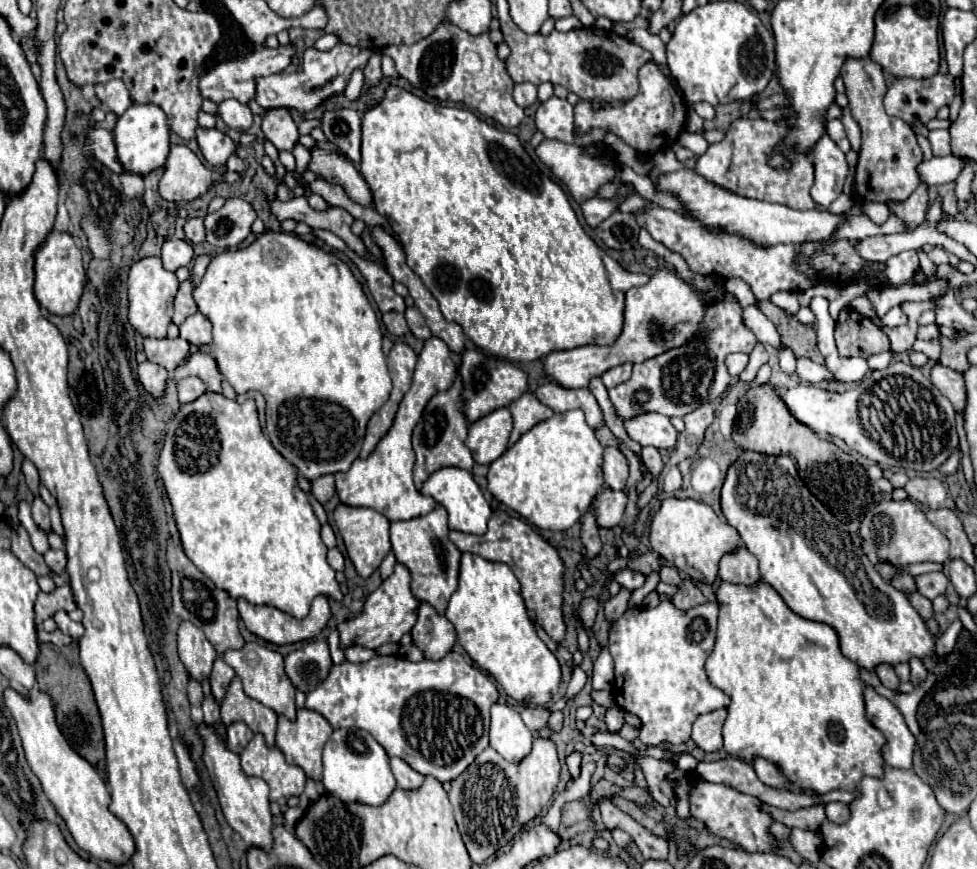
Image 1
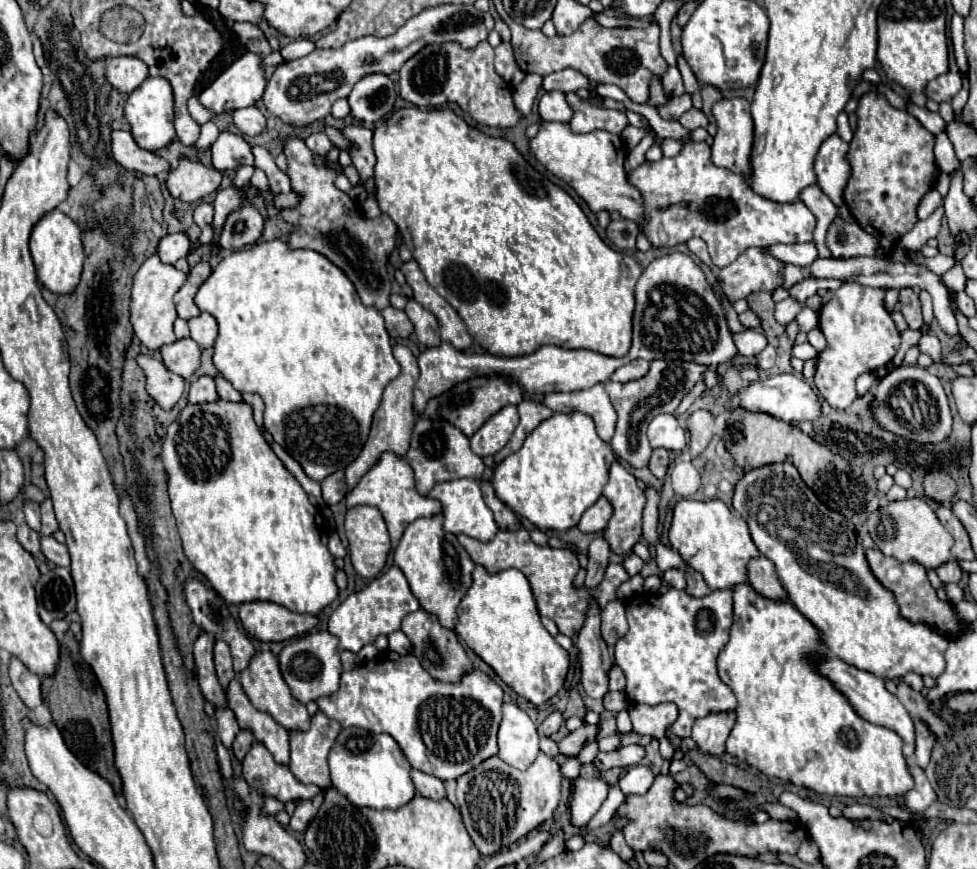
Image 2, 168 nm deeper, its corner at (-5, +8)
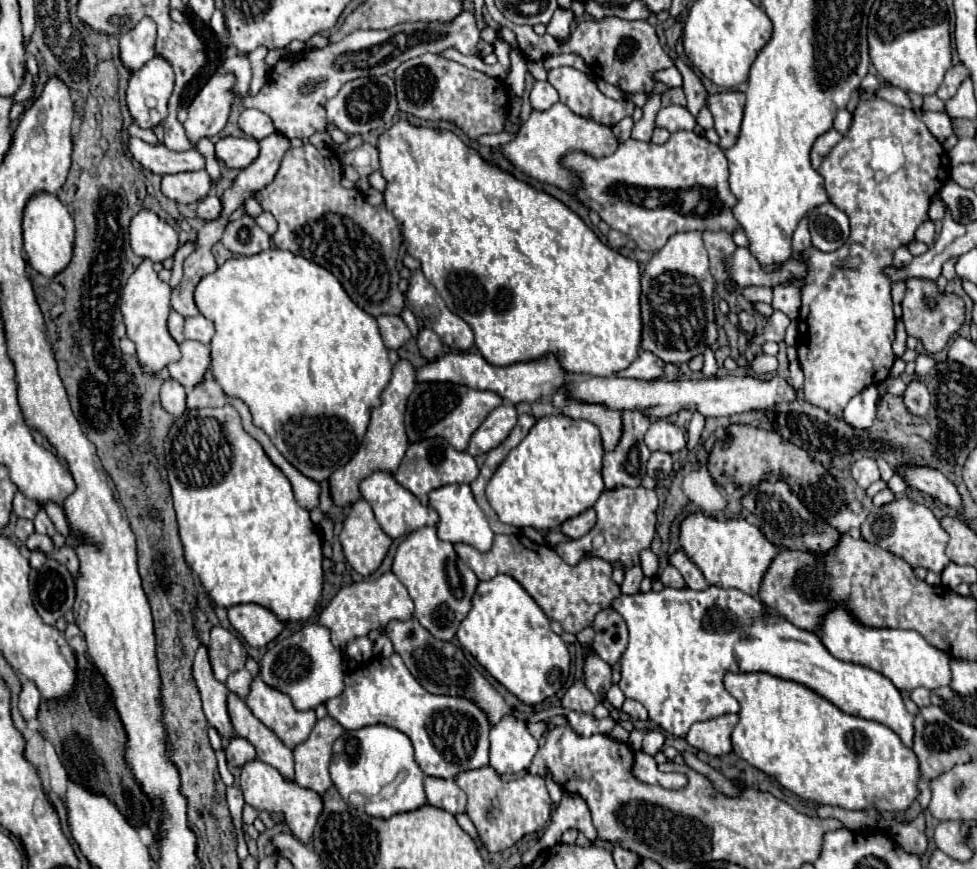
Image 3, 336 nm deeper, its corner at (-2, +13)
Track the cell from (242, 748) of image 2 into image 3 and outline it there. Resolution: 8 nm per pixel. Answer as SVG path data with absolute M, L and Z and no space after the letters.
M234 736L234 738L230 740L228 748L226 748L226 758L228 758L230 764L234 764L234 766L240 768L242 764L254 760L254 758L256 758L256 752L254 752L254 746L252 746L246 738Z

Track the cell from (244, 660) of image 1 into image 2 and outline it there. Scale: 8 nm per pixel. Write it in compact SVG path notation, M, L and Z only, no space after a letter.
M259 651L259 653L251 659L249 667L241 673L239 683L243 685L243 691L245 691L245 695L249 697L249 701L253 703L253 707L259 709L259 711L269 713L269 715L271 715L281 727L285 727L287 731L305 731L305 729L309 729L311 715L307 713L305 705L299 703L299 701L291 695L287 683L283 681L283 677L281 677L281 673L279 673L279 661L277 661L277 657L275 657L271 651Z

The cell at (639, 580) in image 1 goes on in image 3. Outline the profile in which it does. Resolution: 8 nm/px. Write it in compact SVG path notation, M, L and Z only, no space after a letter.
M518 534L518 536L494 536L494 544L488 552L480 552L476 550L474 546L470 544L456 544L454 546L458 556L476 572L476 576L480 580L490 580L494 578L496 574L504 572L504 574L510 574L512 578L516 578L524 590L536 600L536 604L544 610L544 614L550 618L550 620L558 620L564 628L564 632L572 632L572 634L578 634L580 630L592 626L592 620L594 616L602 610L602 608L608 608L614 598L620 596L620 586L612 580L612 564L602 560L602 558L590 558L590 560L582 560L578 566L568 566L554 548L550 546L540 546L540 544L534 544L530 542L526 536Z

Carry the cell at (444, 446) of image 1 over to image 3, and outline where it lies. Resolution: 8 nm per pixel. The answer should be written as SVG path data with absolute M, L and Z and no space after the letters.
M442 436L436 438L426 438L420 442L414 442L408 446L406 456L396 470L394 478L408 488L422 504L428 504L428 492L446 484L470 484L478 476L478 466L476 460L468 452L460 452L454 446L448 444Z

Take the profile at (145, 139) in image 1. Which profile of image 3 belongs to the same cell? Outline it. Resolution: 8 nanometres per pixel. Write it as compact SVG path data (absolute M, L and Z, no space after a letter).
M160 56L146 62L138 72L132 72L130 84L126 90L126 104L128 104L128 110L134 118L134 122L140 128L156 128L158 124L164 122L164 118L168 116L166 104L172 94L172 88L174 88L174 72L172 72L170 64L166 64L166 60L162 60Z

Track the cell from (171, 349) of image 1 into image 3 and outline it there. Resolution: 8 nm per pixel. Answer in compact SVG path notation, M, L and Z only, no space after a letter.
M184 340L180 344L180 352L182 358L168 366L170 376L184 388L194 388L204 378L204 372L210 366L210 348L194 340Z

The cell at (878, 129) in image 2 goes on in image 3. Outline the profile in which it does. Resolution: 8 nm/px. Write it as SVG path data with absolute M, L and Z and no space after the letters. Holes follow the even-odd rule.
M886 100L858 102L852 114L848 134L824 158L820 170L826 182L828 198L842 208L850 218L850 238L832 254L820 254L808 248L802 256L810 260L810 276L802 288L802 306L798 316L798 360L804 370L804 398L832 414L842 414L848 400L866 384L882 382L892 368L894 352L894 312L890 298L890 280L882 276L882 268L892 264L892 254L900 244L914 240L916 228L928 220L928 206L932 196L950 178L950 158L944 146L930 134L926 124L914 116L912 110L894 106ZM838 260L850 260L854 268L834 268Z

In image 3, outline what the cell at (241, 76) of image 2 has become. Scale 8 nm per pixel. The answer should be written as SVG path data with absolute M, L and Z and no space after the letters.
M218 72L192 100L188 108L190 116L184 122L186 134L192 144L196 144L202 136L216 136L226 126L232 102L236 98L236 94L232 92L234 84L236 76L232 72Z

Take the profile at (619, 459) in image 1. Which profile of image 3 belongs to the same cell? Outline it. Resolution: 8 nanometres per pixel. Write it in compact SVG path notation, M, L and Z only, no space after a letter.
M618 486L612 490L604 490L598 498L598 502L594 504L594 510L598 514L596 526L582 538L572 540L572 542L564 542L556 546L556 552L570 564L576 566L584 552L590 552L592 556L598 556L610 564L614 562L622 562L624 568L632 568L636 564L640 564L638 560L638 552L642 548L648 548L654 532L656 532L656 510L658 510L658 498L654 490L646 490L646 488L628 488L628 486Z

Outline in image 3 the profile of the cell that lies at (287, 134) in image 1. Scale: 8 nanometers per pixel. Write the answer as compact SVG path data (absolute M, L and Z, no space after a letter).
M304 144L302 148L288 150L282 158L282 164L280 164L280 170L274 182L256 194L256 200L260 202L260 206L278 220L278 230L272 236L274 246L280 250L290 250L294 254L306 256L308 260L314 260L316 264L330 270L340 280L348 296L356 300L356 304L364 312L372 316L400 314L404 306L404 296L398 290L400 276L396 272L398 248L402 242L398 222L392 214L386 212L382 204L370 206L366 200L362 202L362 196L358 190L342 188L340 180L342 180L340 160L334 150L330 148L320 150L312 144Z

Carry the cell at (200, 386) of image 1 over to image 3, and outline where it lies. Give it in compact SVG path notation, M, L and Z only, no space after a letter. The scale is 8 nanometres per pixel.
M202 380L192 390L188 390L188 408L204 408L204 406L224 406L228 402L216 380Z

